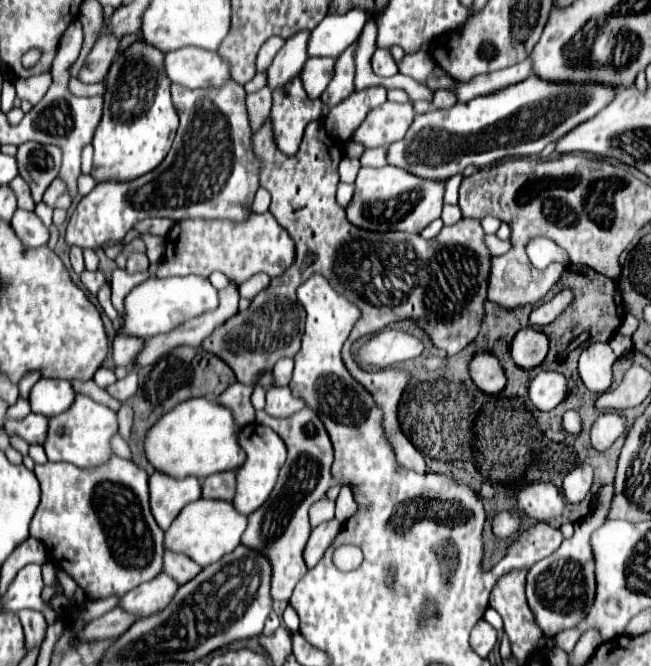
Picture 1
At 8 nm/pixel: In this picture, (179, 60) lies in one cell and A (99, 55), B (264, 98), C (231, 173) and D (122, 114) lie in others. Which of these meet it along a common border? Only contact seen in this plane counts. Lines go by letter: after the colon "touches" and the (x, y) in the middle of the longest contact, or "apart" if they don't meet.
A: apart
B: apart
C: touches (199, 87)
D: touches (164, 70)

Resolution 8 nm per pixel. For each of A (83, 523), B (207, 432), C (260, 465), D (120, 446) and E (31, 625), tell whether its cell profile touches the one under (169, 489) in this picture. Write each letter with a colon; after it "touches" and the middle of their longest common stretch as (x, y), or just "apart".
A: touches (150, 508)
B: touches (177, 477)
C: apart
D: apart
E: apart

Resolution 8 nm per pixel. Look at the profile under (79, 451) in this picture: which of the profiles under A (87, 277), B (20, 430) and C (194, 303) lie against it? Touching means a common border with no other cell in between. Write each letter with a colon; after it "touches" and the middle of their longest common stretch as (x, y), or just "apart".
A: apart
B: touches (46, 432)
C: apart

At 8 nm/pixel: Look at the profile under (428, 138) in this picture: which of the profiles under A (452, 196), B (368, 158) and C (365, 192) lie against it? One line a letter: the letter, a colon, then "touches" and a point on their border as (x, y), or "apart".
A: touches (454, 174)
B: touches (385, 155)
C: touches (415, 173)

